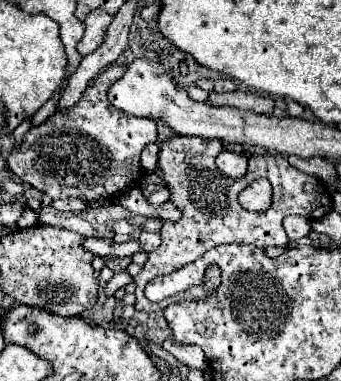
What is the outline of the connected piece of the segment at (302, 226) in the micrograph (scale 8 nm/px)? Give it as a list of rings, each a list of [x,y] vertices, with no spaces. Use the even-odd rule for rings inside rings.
[[[288,216],[284,220],[284,230],[286,230],[288,238],[294,242],[294,240],[300,240],[300,238],[304,238],[308,234],[310,222],[306,218],[302,218],[302,216]]]

